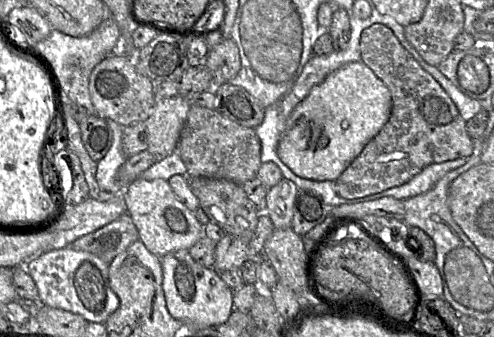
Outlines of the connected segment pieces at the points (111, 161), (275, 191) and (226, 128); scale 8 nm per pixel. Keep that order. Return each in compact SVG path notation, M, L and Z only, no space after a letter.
M104 119L112 132L112 145L106 155L97 163L96 180L99 187L110 193L122 193L128 185L122 185L118 180L118 170L126 161L122 150L122 135L124 127L112 119Z
M285 178L269 188L263 213L269 216L275 229L291 228L294 200L298 189L295 183Z
M191 104L177 151L189 177L225 179L244 184L256 178L261 162L261 142L254 128L242 126L215 109Z

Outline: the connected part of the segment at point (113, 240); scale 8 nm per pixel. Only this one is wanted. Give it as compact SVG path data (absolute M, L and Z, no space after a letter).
M124 213L95 232L78 238L68 247L92 253L110 264L117 255L138 239L137 228L129 214Z

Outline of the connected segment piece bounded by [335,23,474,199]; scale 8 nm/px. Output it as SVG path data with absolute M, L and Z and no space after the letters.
M380 23L365 28L360 36L361 61L389 89L392 109L388 121L378 134L371 139L361 153L349 164L335 181L335 190L345 199L356 199L377 194L400 186L434 163L442 163L462 157L470 157L474 151L474 141L466 130L466 121L457 106L442 86L403 47L393 31Z

